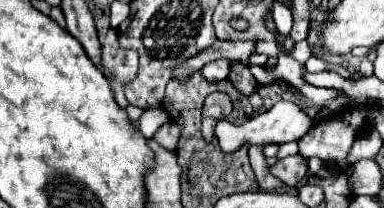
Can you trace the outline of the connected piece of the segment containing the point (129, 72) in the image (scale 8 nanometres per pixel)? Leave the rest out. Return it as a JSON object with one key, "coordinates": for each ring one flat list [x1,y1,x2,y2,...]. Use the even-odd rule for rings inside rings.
{"coordinates":[[109,29,107,35,103,37,101,51,105,51,105,57,101,63,105,67,104,74,110,81,115,101,125,109,127,99,123,93,123,85,136,77,139,69,139,55,132,50,119,49,115,29]]}

